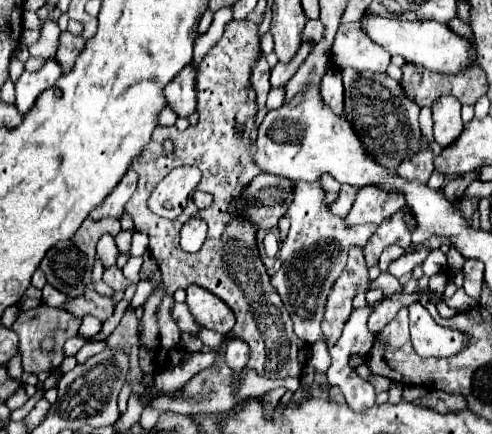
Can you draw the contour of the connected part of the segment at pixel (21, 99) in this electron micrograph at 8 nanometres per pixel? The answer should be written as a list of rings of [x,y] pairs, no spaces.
[[[48,58],[38,72],[24,72],[16,82],[16,110],[24,116],[36,102],[36,98],[52,88],[60,78],[60,66],[54,58]]]

